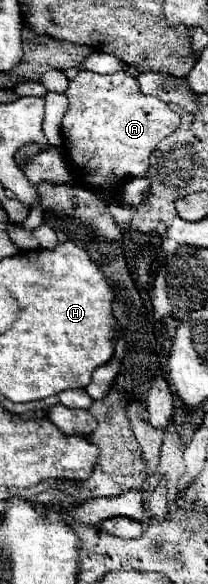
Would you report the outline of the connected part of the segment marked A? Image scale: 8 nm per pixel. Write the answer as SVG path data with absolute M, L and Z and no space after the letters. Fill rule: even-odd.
M80 71L68 89L68 111L62 119L62 149L64 157L80 179L94 193L102 193L104 201L116 201L122 183L130 177L144 177L148 171L148 159L156 145L168 137L180 123L180 115L164 101L152 95L144 95L138 83L128 73L98 75L92 71ZM114 177L110 187L102 187L102 181Z

